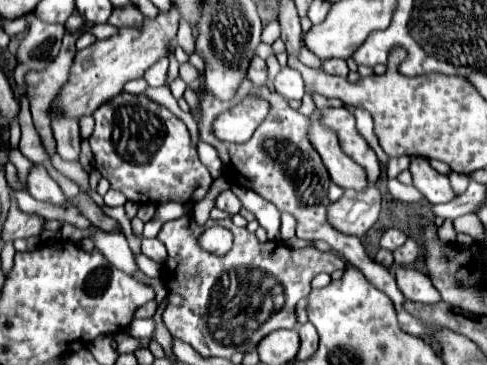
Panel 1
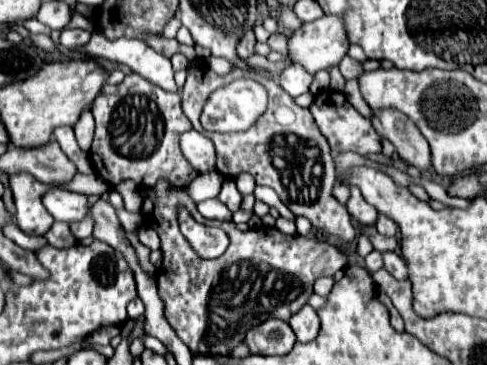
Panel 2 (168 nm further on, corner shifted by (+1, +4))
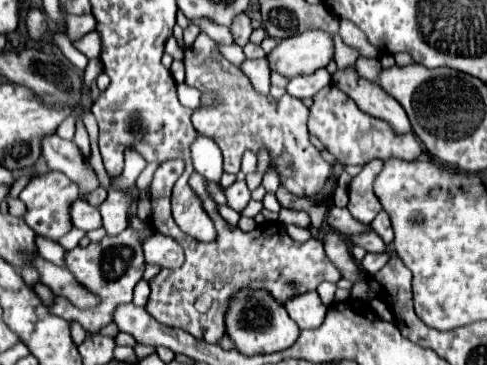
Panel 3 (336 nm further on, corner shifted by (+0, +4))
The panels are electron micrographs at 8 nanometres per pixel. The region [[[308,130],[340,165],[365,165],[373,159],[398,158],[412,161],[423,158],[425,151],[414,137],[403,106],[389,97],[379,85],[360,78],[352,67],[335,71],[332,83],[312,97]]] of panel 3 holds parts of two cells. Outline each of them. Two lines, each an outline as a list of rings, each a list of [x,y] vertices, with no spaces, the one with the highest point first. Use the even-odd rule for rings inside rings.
[[[352,67],[335,71],[332,83],[345,92],[359,110],[378,120],[384,120],[397,136],[412,133],[410,120],[403,106],[389,97],[379,85],[360,78]]]
[[[331,83],[319,90],[312,97],[313,104],[309,108],[308,130],[335,158],[340,165],[365,165],[373,159],[387,160],[398,158],[412,161],[423,158],[425,151],[414,133],[397,136],[392,128],[359,110],[357,104]]]

